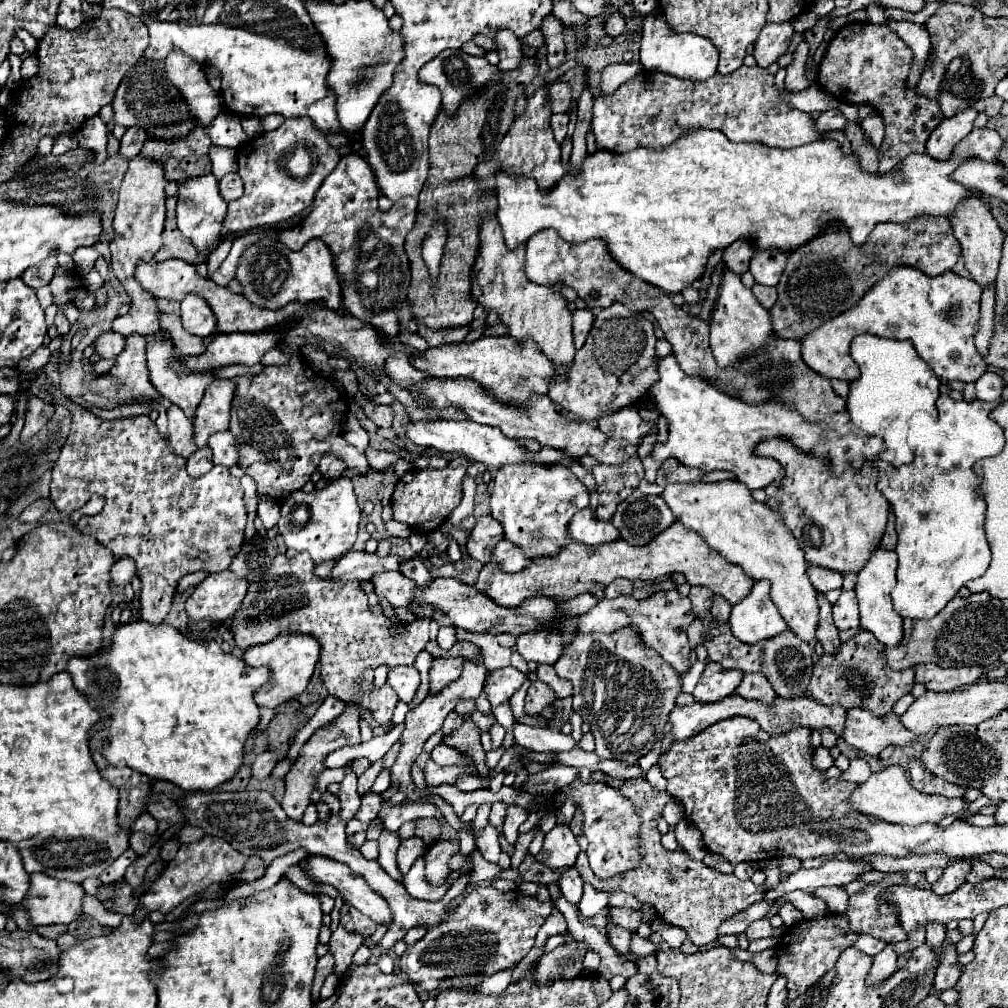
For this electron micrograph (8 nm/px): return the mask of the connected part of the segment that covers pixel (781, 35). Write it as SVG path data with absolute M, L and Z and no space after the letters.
M779 22L779 24L765 24L759 40L755 42L755 60L759 66L767 68L773 64L781 54L787 52L791 36L793 36L793 24L791 22Z

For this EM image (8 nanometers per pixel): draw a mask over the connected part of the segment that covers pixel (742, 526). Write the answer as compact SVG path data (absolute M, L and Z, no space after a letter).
M739 480L669 484L661 498L685 528L695 530L713 550L721 552L729 562L739 564L747 576L753 580L769 580L771 600L787 626L805 642L815 638L819 614L817 592L809 582L803 550L797 546L789 528L783 526L777 512L755 502L751 490Z

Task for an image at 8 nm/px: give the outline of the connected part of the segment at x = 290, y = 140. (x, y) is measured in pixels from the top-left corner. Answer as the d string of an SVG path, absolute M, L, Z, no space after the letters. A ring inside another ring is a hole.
M307 116L287 118L277 130L263 132L257 138L245 142L243 146L237 148L237 164L239 164L237 172L245 182L245 194L239 200L229 202L229 208L227 208L227 214L223 220L223 228L229 234L241 234L241 232L247 232L253 228L279 224L283 220L289 220L295 214L301 214L307 206L311 206L317 188L333 172L333 168L337 166L339 160L341 160L341 156L335 152L335 148L331 148L327 144L325 134L319 128L315 128L313 120Z

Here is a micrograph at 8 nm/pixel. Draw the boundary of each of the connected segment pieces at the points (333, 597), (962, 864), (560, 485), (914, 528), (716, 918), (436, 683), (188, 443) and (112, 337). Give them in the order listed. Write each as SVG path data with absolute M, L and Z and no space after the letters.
M301 552L295 558L277 556L259 582L249 582L245 600L233 614L229 628L241 650L265 644L279 634L311 634L321 646L319 664L323 684L329 694L349 702L357 698L355 682L365 668L377 668L381 664L387 664L389 668L413 664L415 656L430 641L429 619L417 618L409 624L409 638L395 642L391 640L391 620L369 612L367 596L357 580L323 580L313 574L313 568L315 564L307 552Z
M957 860L953 864L949 864L945 870L943 870L943 876L931 886L931 890L935 894L949 894L953 892L955 888L959 888L959 884L965 882L965 876L969 872L969 862L967 860Z
M511 464L495 474L489 506L491 516L501 522L505 538L517 544L527 558L555 558L571 542L567 536L571 516L589 508L589 490L569 468Z
M941 396L937 400L937 420L933 420L931 428L919 428L919 438L915 450L915 462L909 466L895 468L891 466L889 458L893 458L889 452L883 454L881 460L875 462L879 476L883 478L883 496L891 500L891 506L895 510L897 518L897 556L899 556L899 568L897 568L897 586L891 594L893 608L903 618L919 618L929 620L937 616L951 598L957 596L957 590L965 586L969 580L983 576L991 562L989 544L985 538L985 502L983 498L975 496L975 488L979 484L979 478L973 474L971 466L987 456L995 456L1005 446L1003 430L997 422L991 420L991 410L999 402L953 402L949 396Z
M625 780L623 786L619 788L619 792L627 800L631 800L637 816L641 818L641 828L637 834L639 854L641 854L639 866L629 872L603 880L603 878L595 876L595 872L589 866L587 854L581 852L577 856L575 868L581 874L583 882L591 884L597 890L605 890L605 892L619 890L619 892L633 894L639 902L653 904L659 918L671 926L683 928L687 932L687 938L693 944L701 946L701 944L707 944L707 942L713 942L715 938L719 938L719 928L727 918L731 918L731 916L739 914L741 910L749 908L751 904L763 900L765 892L769 888L775 888L781 882L779 880L781 870L775 860L765 862L765 866L761 870L767 874L767 880L757 886L751 880L739 880L733 874L721 874L717 870L711 870L703 862L691 860L683 850L673 850L673 852L665 850L661 844L661 832L657 830L657 818L661 816L665 804L671 800L671 794L651 786L647 780Z
M457 656L457 658L433 658L431 670L429 670L429 694L435 694L441 688L445 688L449 682L457 680L461 676L461 672L463 672L463 664L465 664L463 656Z
M171 406L167 410L167 430L169 430L169 442L175 448L175 452L179 452L179 456L187 458L191 456L191 452L195 452L195 442L193 442L193 424L191 420L187 420L187 416L183 414L181 408Z
M103 332L93 340L95 352L101 358L115 358L123 350L123 336L117 332Z

